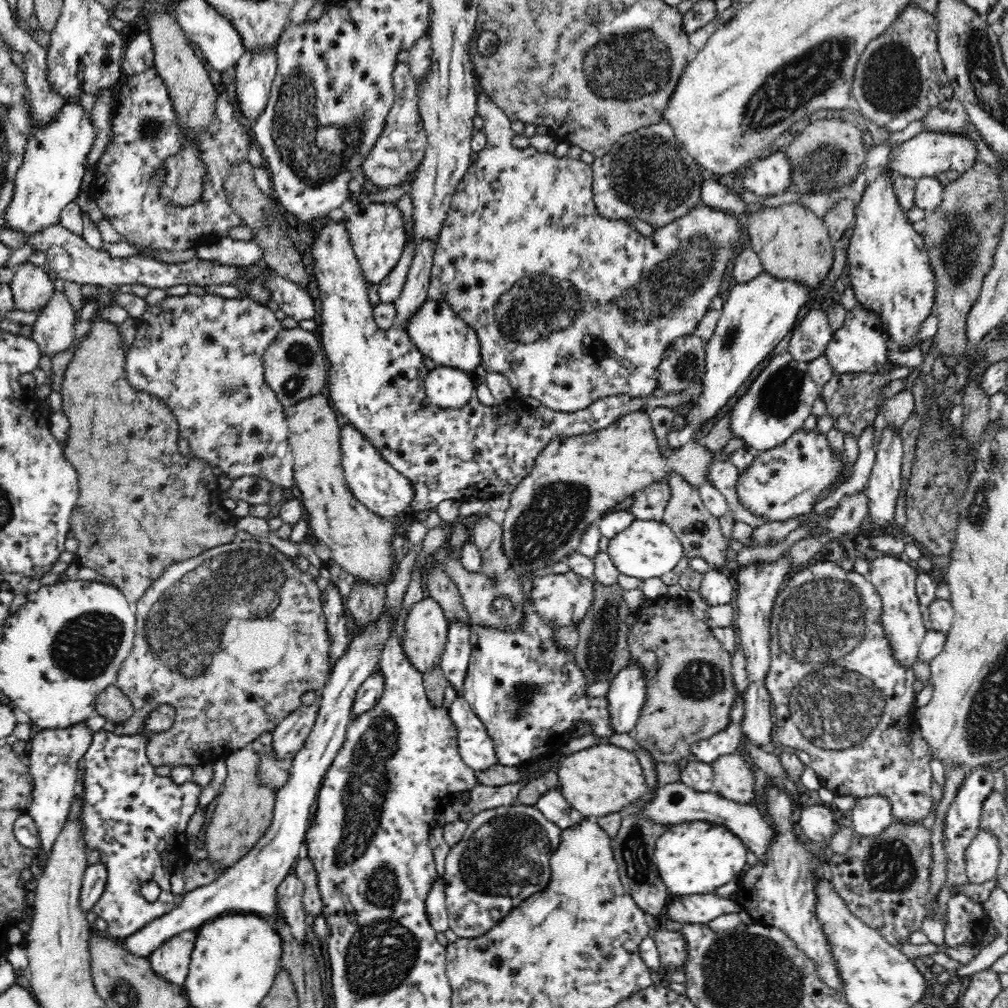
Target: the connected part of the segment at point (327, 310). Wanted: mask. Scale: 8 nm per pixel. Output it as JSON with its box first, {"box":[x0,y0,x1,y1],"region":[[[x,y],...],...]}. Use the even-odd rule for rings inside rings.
{"box":[312,221,644,516],"region":[[[328,221],[320,234],[316,232],[312,254],[318,292],[322,300],[320,341],[329,366],[327,377],[331,403],[342,418],[346,419],[346,424],[360,431],[386,463],[410,479],[415,490],[410,510],[417,516],[425,516],[427,512],[436,510],[445,500],[461,502],[471,497],[488,500],[497,494],[511,493],[521,480],[529,476],[536,457],[554,439],[602,430],[624,414],[642,409],[644,399],[625,394],[600,399],[587,409],[573,413],[556,412],[542,404],[534,408],[528,405],[520,408],[519,404],[512,406],[512,403],[504,402],[486,406],[475,394],[464,406],[458,408],[430,405],[424,392],[427,369],[423,354],[411,341],[407,329],[401,330],[399,334],[385,333],[374,322],[367,280],[354,255],[346,225],[342,221]]]}

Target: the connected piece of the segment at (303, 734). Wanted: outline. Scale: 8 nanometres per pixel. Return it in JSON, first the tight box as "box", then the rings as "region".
{"box":[272,701,320,760],"region":[[[319,701],[304,705],[300,704],[278,727],[272,731],[273,752],[277,760],[292,760],[294,754],[304,746],[309,732],[320,714]]]}

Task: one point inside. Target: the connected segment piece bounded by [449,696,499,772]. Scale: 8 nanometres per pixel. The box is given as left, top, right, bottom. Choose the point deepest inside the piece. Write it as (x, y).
(476, 748)

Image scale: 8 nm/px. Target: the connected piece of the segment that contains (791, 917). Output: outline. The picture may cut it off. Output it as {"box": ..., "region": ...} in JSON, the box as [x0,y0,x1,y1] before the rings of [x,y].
{"box":[735,780,842,989],"region":[[[763,780],[761,786],[762,797],[766,798],[767,811],[773,820],[773,829],[777,832],[777,839],[769,846],[768,862],[761,866],[752,867],[745,872],[744,876],[738,880],[738,886],[735,893],[735,901],[741,908],[750,916],[753,924],[768,926],[770,928],[780,929],[786,937],[790,937],[790,941],[794,942],[794,947],[798,947],[802,953],[806,954],[806,957],[814,963],[814,971],[818,975],[818,979],[833,989],[842,988],[842,979],[838,975],[838,969],[836,969],[836,961],[832,958],[830,953],[830,945],[826,941],[824,931],[820,926],[820,921],[814,915],[814,906],[816,906],[816,893],[814,893],[814,886],[816,883],[812,881],[812,874],[814,870],[818,870],[816,858],[810,853],[798,840],[792,831],[792,820],[790,820],[790,814],[792,814],[792,801],[790,796],[785,793],[780,793],[780,789],[773,784],[773,781]]]}

